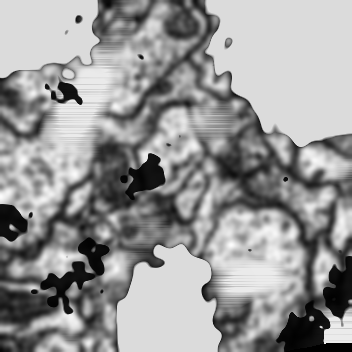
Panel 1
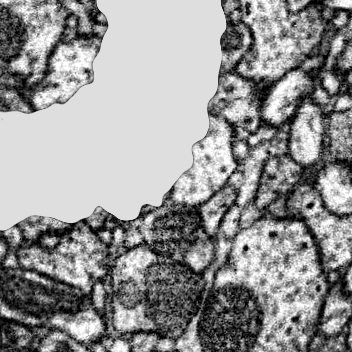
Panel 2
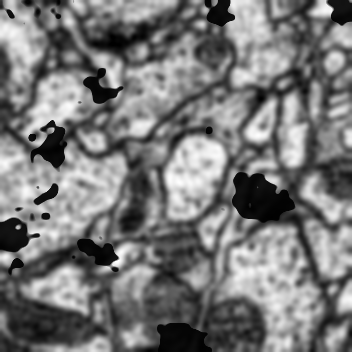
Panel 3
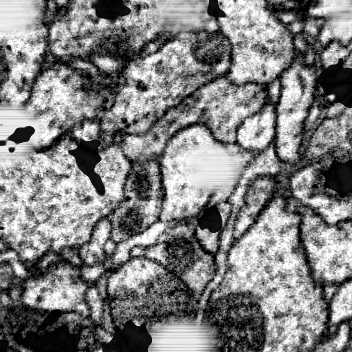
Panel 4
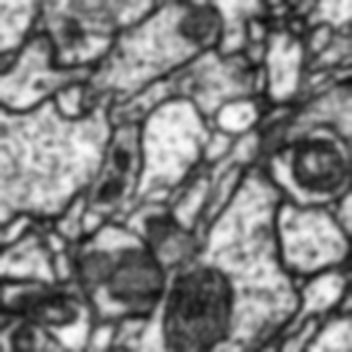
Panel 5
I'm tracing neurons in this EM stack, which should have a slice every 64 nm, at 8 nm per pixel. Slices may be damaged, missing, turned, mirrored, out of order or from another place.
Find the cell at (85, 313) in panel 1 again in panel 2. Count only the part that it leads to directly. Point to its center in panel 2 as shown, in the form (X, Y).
(99, 297)

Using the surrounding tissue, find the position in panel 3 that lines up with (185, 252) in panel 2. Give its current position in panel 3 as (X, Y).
(183, 272)

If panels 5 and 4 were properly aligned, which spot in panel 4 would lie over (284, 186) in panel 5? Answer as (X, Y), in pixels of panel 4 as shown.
(306, 201)

